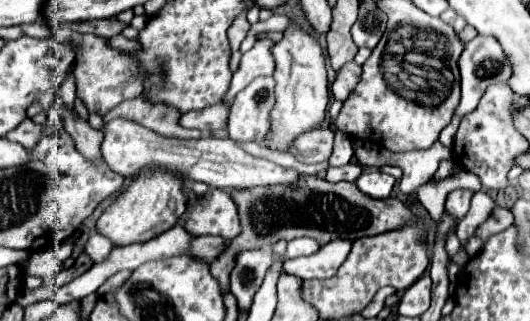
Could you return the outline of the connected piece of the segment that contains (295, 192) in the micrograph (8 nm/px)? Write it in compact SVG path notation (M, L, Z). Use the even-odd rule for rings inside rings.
M301 175L301 185L297 185L297 189L245 189L233 191L231 197L239 207L243 233L229 243L231 247L227 247L217 261L211 263L211 275L219 281L221 291L229 291L229 275L237 253L245 249L259 249L269 241L289 241L295 237L311 237L319 245L347 237L355 241L359 237L373 237L403 229L409 221L413 221L413 213L395 197L379 201L365 197L355 183L329 183L317 175Z

